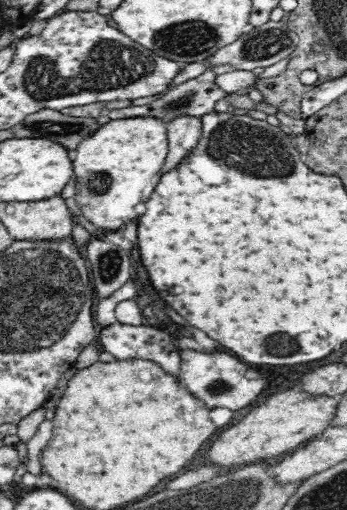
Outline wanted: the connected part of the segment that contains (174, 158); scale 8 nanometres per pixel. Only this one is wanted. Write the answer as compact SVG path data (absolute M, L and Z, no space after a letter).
M176 116L166 123L169 141L169 151L166 157L166 164L160 170L162 174L172 170L174 166L178 166L178 162L188 156L188 153L198 141L200 141L202 133L202 121L200 117Z

